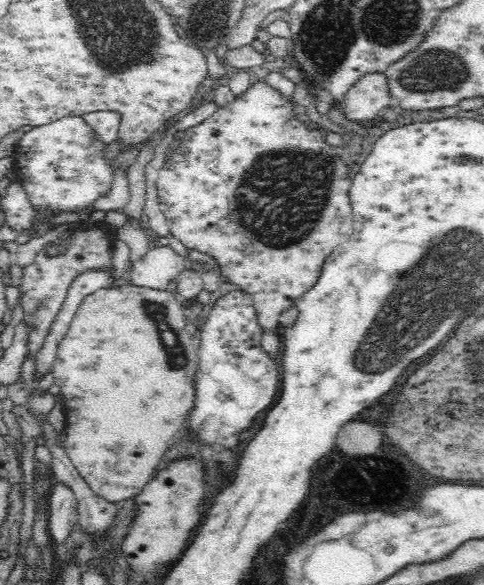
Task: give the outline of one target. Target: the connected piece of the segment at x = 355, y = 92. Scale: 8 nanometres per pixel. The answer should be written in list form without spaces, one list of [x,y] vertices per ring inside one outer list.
[[[373,72],[357,78],[339,101],[338,110],[348,120],[372,120],[378,112],[392,110],[385,76]]]

